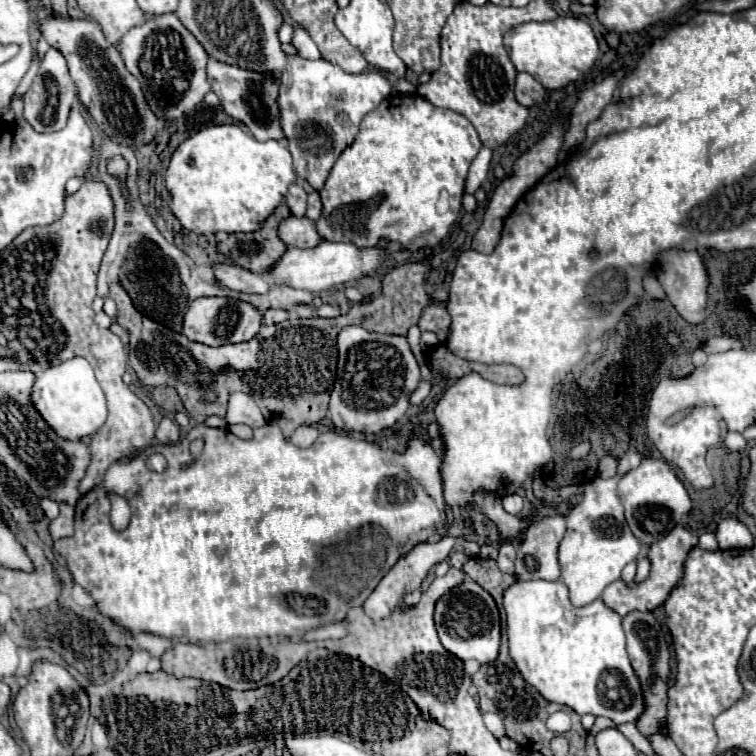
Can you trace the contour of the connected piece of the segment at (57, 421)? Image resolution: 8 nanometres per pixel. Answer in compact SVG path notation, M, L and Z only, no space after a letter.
M81 357L67 359L57 367L49 367L37 373L31 401L37 407L37 411L43 415L43 419L55 429L55 433L69 441L97 433L107 419L103 389L95 379L95 373L89 361Z

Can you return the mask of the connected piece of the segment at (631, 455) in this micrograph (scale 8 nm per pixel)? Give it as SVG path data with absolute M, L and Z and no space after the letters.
M633 447L625 453L619 461L619 473L611 479L595 477L591 483L585 485L585 493L579 503L567 513L567 531L559 545L559 565L561 565L561 581L571 591L571 603L575 607L589 605L597 597L601 597L603 589L617 581L623 567L637 559L641 543L631 533L625 517L623 507L617 497L617 481L623 473L635 469L641 463L641 455Z

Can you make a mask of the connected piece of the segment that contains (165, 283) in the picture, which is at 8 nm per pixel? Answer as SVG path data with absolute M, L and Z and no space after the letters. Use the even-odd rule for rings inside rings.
M139 243L133 245L121 265L119 281L133 299L135 307L147 315L149 319L163 323L165 327L173 331L181 331L183 327L183 315L185 315L185 293L181 289L179 273L173 265L173 261L161 251L155 243ZM141 263L141 265L139 265Z

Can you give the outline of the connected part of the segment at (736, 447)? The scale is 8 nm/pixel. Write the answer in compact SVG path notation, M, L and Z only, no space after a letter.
M727 433L725 437L725 445L729 451L741 452L746 448L747 442L743 439L741 433Z

